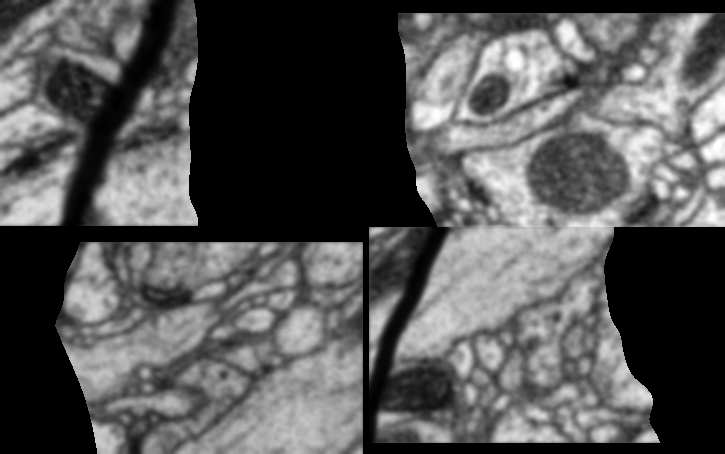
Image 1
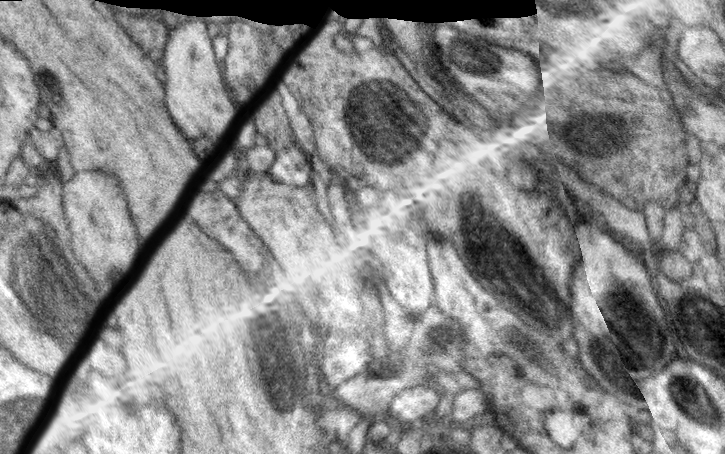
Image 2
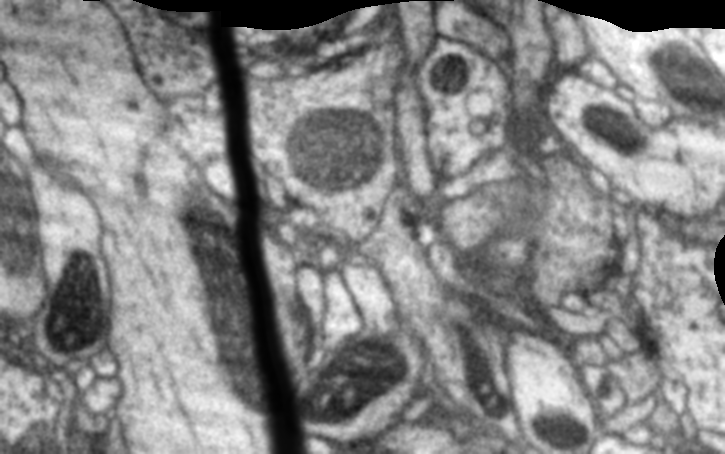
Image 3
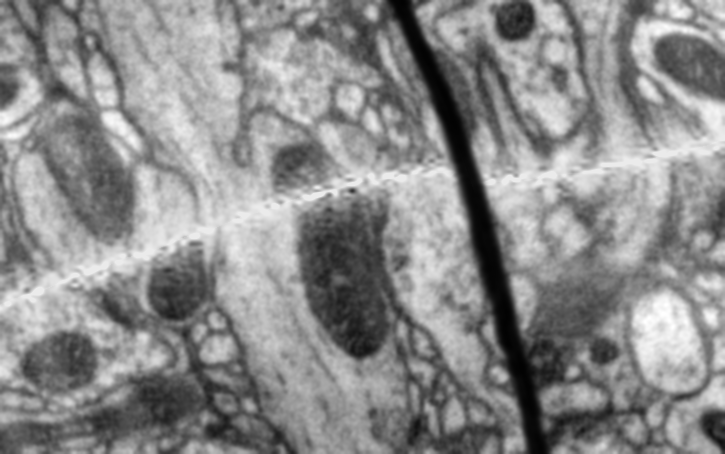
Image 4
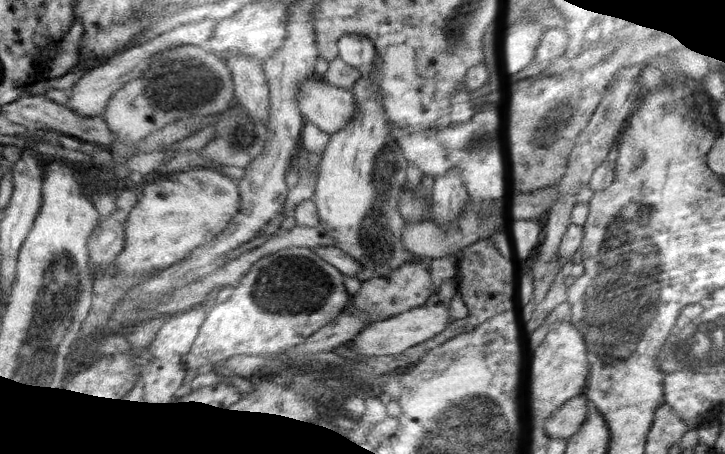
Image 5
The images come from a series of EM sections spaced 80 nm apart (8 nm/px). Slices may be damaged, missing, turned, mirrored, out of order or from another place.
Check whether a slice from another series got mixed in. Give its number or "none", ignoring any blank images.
5

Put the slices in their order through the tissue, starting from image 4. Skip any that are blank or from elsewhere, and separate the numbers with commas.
4, 3, 1, 2

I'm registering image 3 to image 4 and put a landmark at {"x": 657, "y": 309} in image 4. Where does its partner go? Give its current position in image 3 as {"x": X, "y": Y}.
{"x": 536, "y": 368}

